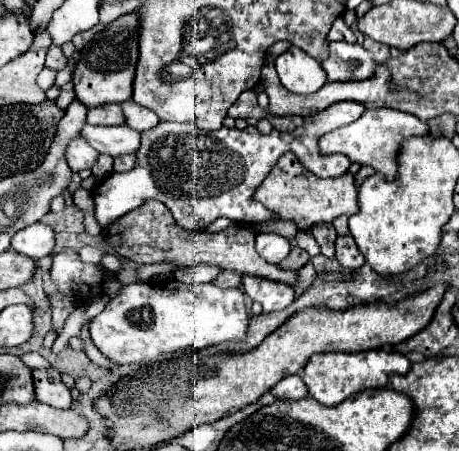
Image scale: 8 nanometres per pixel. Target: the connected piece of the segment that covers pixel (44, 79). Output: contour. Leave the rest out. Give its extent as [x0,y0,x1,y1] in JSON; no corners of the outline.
[37,69,55,91]

